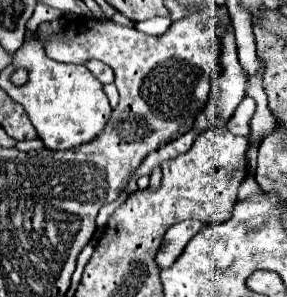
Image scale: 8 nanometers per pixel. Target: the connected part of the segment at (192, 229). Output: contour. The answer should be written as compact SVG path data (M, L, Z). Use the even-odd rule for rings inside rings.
M184 220L184 222L172 226L168 230L168 234L164 236L164 242L156 254L156 264L160 268L172 266L178 260L178 256L182 254L182 250L186 248L186 244L190 242L190 238L194 234L198 234L202 228L204 228L204 224L196 222L196 220Z

